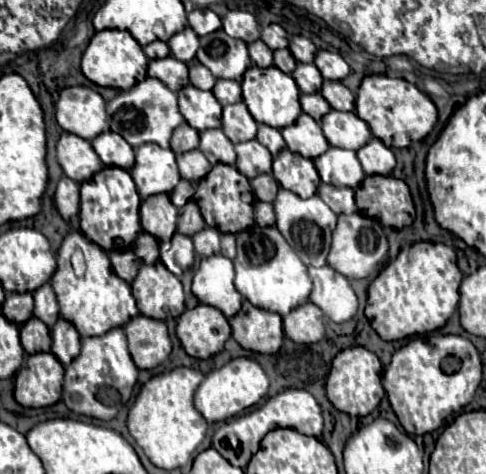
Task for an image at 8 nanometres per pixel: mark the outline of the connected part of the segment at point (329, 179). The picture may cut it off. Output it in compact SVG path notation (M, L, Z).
M329 147L327 153L319 155L313 163L319 171L321 181L335 187L357 189L365 177L355 151L349 151L349 149Z

